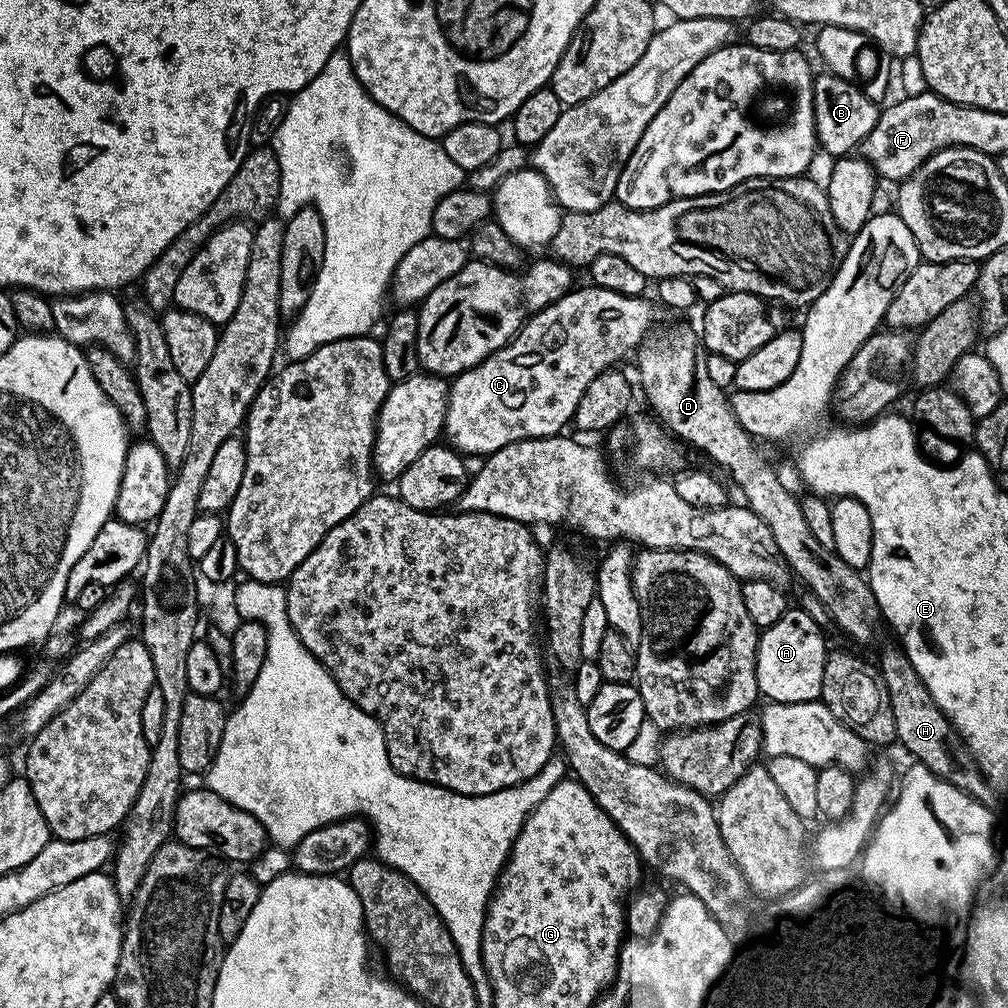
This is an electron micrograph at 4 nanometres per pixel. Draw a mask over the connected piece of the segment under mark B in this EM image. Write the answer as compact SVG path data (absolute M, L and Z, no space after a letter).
M831 74L817 75L812 82L814 98L814 122L816 123L816 143L832 155L839 158L855 153L860 144L874 130L881 109L877 101L868 97L863 87L855 88L851 79Z

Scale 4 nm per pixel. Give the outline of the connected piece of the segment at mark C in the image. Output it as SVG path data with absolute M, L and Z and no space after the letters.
M595 286L587 287L573 287L571 292L566 293L562 298L558 298L558 302L546 306L540 312L533 312L528 317L527 322L520 327L520 331L509 340L506 346L502 346L494 354L487 356L481 364L460 373L459 376L451 381L448 390L448 409L444 419L443 435L446 437L446 440L448 436L447 443L455 448L457 452L487 458L492 453L502 450L502 446L513 444L519 440L537 440L543 436L554 436L563 433L565 431L564 427L573 423L578 402L582 398L582 394L586 394L590 382L594 382L594 378L598 378L598 374L602 374L609 371L613 366L619 365L616 364L619 360L626 359L628 355L631 357L639 349L640 345L644 343L646 337L653 331L652 308L647 304L647 299L644 296L614 294L614 290L606 290Z

